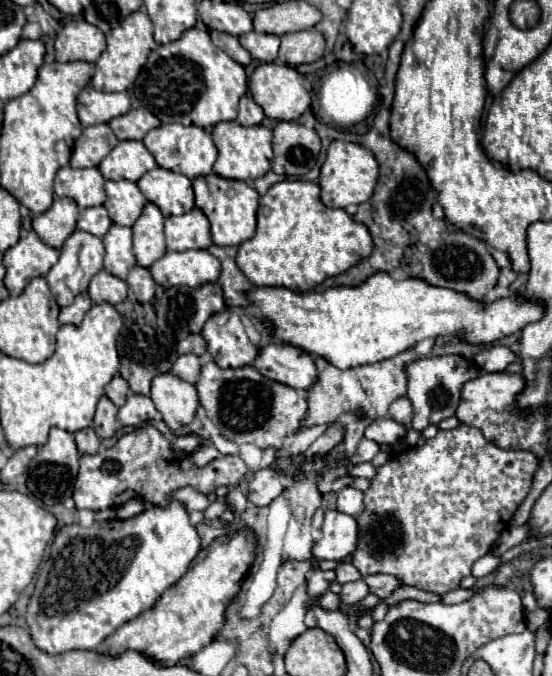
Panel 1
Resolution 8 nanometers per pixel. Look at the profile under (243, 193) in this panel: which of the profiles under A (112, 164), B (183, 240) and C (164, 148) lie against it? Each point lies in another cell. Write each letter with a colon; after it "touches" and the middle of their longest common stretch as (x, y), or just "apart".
A: apart
B: touches (208, 221)
C: touches (201, 175)

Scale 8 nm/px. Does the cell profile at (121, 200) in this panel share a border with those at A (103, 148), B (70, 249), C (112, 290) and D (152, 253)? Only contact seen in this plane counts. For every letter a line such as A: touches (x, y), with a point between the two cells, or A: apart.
A: apart
B: apart
C: apart
D: touches (140, 213)

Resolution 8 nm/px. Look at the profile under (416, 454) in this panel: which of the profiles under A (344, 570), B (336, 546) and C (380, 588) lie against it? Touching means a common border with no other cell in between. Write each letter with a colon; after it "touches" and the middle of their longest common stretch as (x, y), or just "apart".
A: touches (358, 569)
B: touches (358, 535)
C: touches (387, 573)

